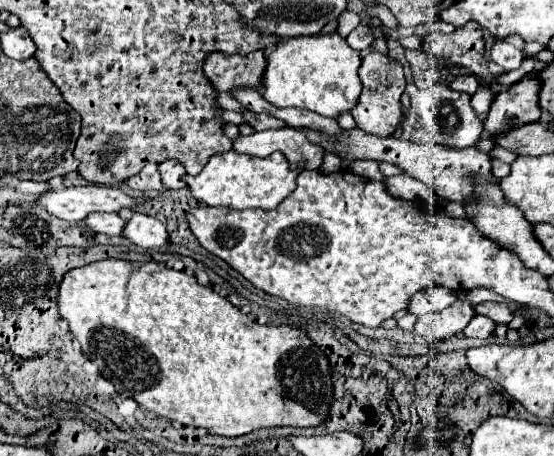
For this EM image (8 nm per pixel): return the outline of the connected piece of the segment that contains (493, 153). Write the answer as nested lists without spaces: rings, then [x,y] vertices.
[[[495,145],[492,150],[489,152],[489,155],[492,157],[492,158],[496,158],[505,162],[505,163],[508,163],[508,164],[512,164],[516,158],[516,154],[511,152],[511,151],[508,151],[498,145]]]

